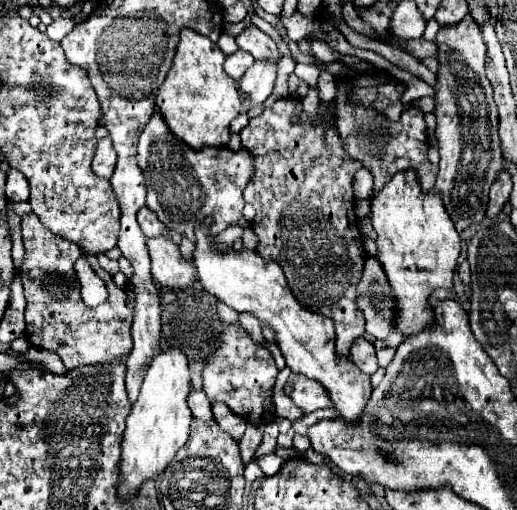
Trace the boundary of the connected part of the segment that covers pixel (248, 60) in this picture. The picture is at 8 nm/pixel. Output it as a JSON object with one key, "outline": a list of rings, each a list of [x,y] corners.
{"outline":[[[236,51],[234,55],[228,55],[226,57],[226,63],[224,63],[224,71],[234,79],[238,81],[248,67],[252,67],[254,63],[254,57],[252,55],[246,55],[246,51]]]}

